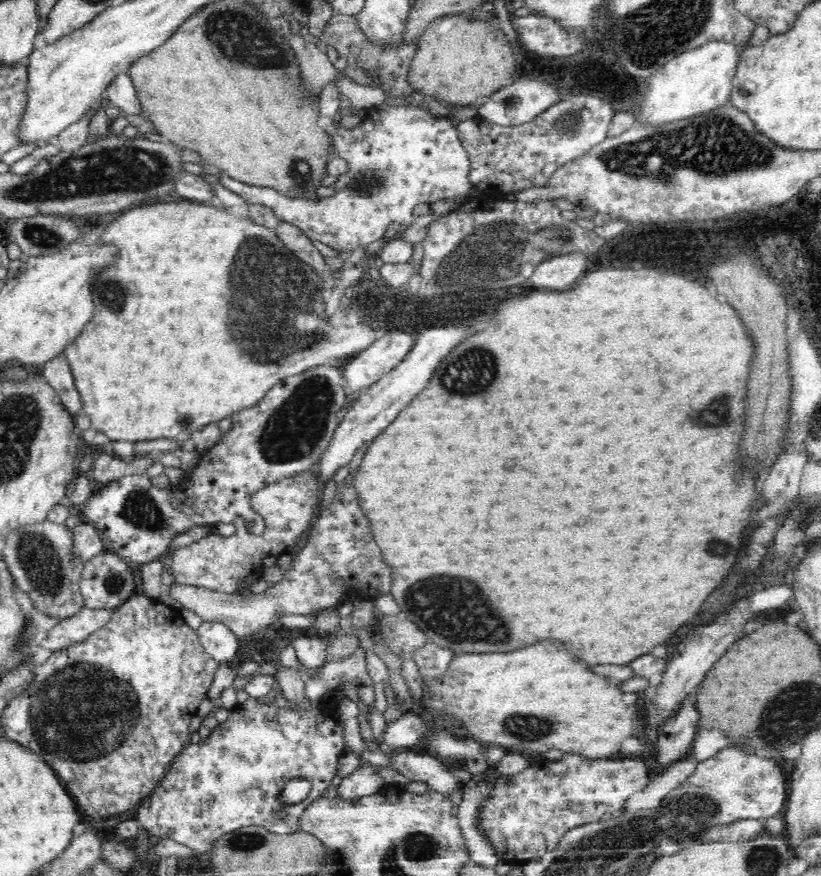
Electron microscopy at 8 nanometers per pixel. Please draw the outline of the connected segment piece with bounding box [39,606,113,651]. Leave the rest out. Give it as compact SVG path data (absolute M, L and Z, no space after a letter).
M85 606L77 615L59 621L39 646L57 651L61 645L69 647L73 643L82 642L90 634L106 626L112 615L113 610L107 608L91 609Z

